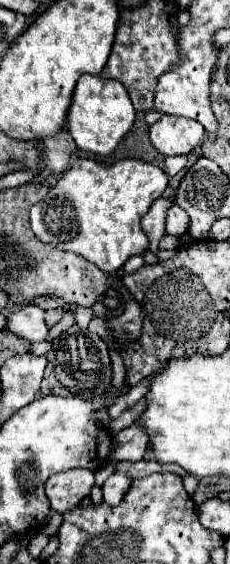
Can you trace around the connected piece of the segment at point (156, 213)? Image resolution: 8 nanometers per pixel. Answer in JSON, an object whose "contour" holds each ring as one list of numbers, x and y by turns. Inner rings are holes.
{"contour":[[158,198,150,206,148,214,142,218,142,228,150,236,150,250,152,252,158,250,158,242,166,234,166,210,170,208,170,204,172,204,172,200]]}

